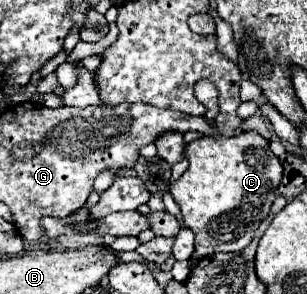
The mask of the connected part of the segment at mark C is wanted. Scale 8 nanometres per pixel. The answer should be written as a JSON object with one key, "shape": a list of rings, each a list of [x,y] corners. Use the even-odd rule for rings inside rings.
{"shape":[[[239,132],[231,138],[221,134],[203,136],[187,144],[185,156],[189,158],[189,168],[179,180],[171,184],[169,190],[183,212],[185,224],[195,232],[195,254],[191,264],[197,264],[207,254],[243,250],[245,246],[251,244],[259,224],[269,216],[271,204],[277,196],[277,186],[281,184],[281,176],[283,176],[279,158],[269,150],[269,140],[265,140],[257,132]],[[223,214],[225,214],[225,222],[215,222]]]}

